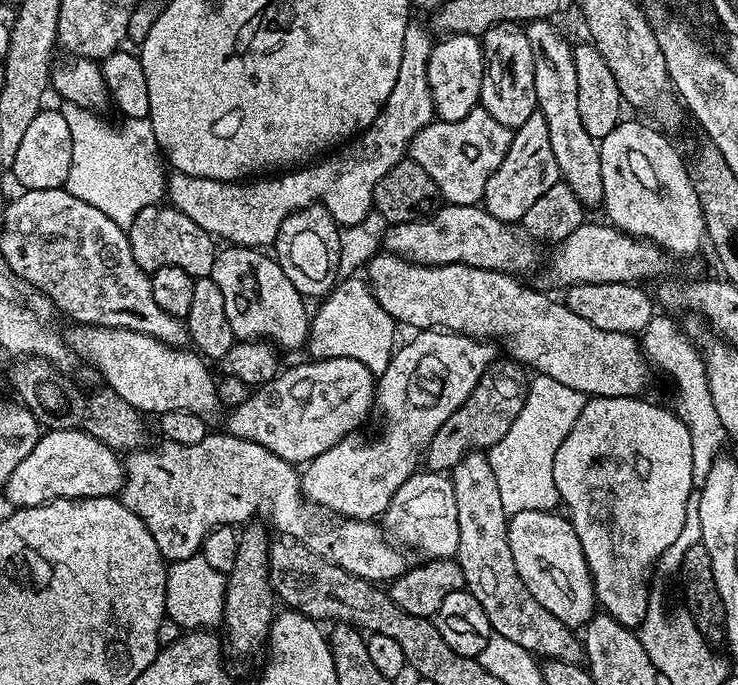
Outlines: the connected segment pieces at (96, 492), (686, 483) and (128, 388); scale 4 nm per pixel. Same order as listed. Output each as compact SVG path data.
M49 429L34 450L16 466L2 489L13 509L33 508L51 500L116 496L124 486L121 457L88 432Z
M594 396L585 399L582 414L578 414L578 422L574 422L570 434L566 434L562 446L558 446L558 454L554 454L554 486L558 486L563 507L568 507L566 515L572 521L574 534L578 534L578 542L582 542L582 554L586 554L599 607L607 615L613 616L619 624L633 630L639 629L648 613L648 579L651 578L652 571L657 571L660 555L678 539L678 534L682 534L682 526L686 522L686 502L694 495L692 471L696 468L696 452L692 449L693 429L683 424L671 407L659 408L644 399L626 396Z
M76 324L66 332L66 344L72 348L88 364L93 364L100 371L105 385L111 388L118 398L126 398L130 406L145 414L159 414L170 410L186 410L202 417L218 408L218 380L212 377L209 365L195 351L187 347L172 348L163 344L158 338L150 338L146 334L138 334L125 328L103 328L93 324Z

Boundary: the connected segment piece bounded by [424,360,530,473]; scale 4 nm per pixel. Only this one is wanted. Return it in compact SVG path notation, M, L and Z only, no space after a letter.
M495 361L479 379L470 397L443 423L424 452L424 466L431 472L450 472L471 450L487 450L502 440L525 405L530 383L527 371L515 361Z

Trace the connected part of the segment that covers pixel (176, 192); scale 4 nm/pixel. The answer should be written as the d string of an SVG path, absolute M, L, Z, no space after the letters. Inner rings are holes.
M416 22L409 23L406 39L402 41L402 63L398 65L398 82L394 82L394 90L390 90L390 98L370 127L336 150L341 150L341 152L333 151L328 154L333 154L333 156L325 155L320 158L325 158L325 160L317 159L307 166L288 170L283 174L272 174L267 178L252 178L247 182L198 178L173 171L166 180L167 203L182 214L186 214L190 222L198 222L198 226L202 226L202 230L206 230L217 241L257 250L264 250L275 245L276 235L282 222L286 222L286 218L290 218L292 214L311 204L323 204L326 210L330 210L337 224L341 226L362 222L368 212L373 209L374 186L379 180L386 178L386 174L390 174L390 170L394 170L394 166L398 166L400 160L408 156L408 147L412 145L412 140L434 120L430 82L426 78L426 66L430 62L430 50L434 43L434 36L425 25L424 28Z

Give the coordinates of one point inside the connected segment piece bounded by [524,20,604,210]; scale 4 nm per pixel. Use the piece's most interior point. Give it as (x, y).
(555, 77)

